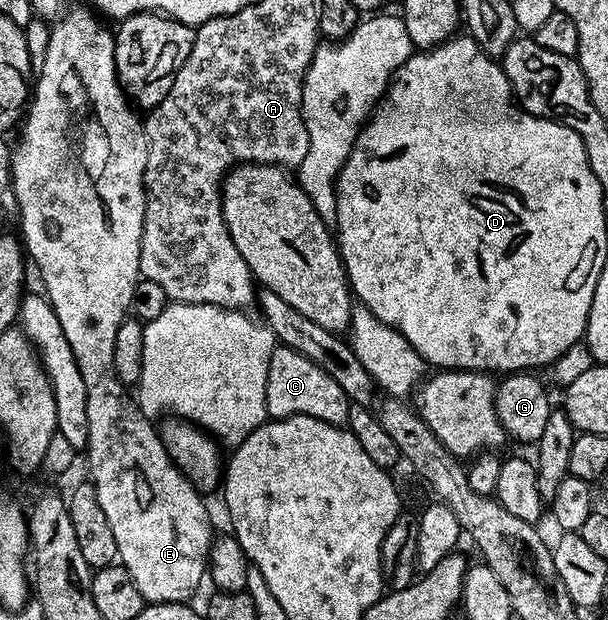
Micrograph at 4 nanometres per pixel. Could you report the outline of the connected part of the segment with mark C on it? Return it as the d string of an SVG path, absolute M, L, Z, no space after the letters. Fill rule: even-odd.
M283 344L275 345L271 349L266 385L266 412L271 419L291 418L303 414L316 420L324 420L333 426L345 427L351 405L344 389L336 384L336 380L321 367L321 364Z

